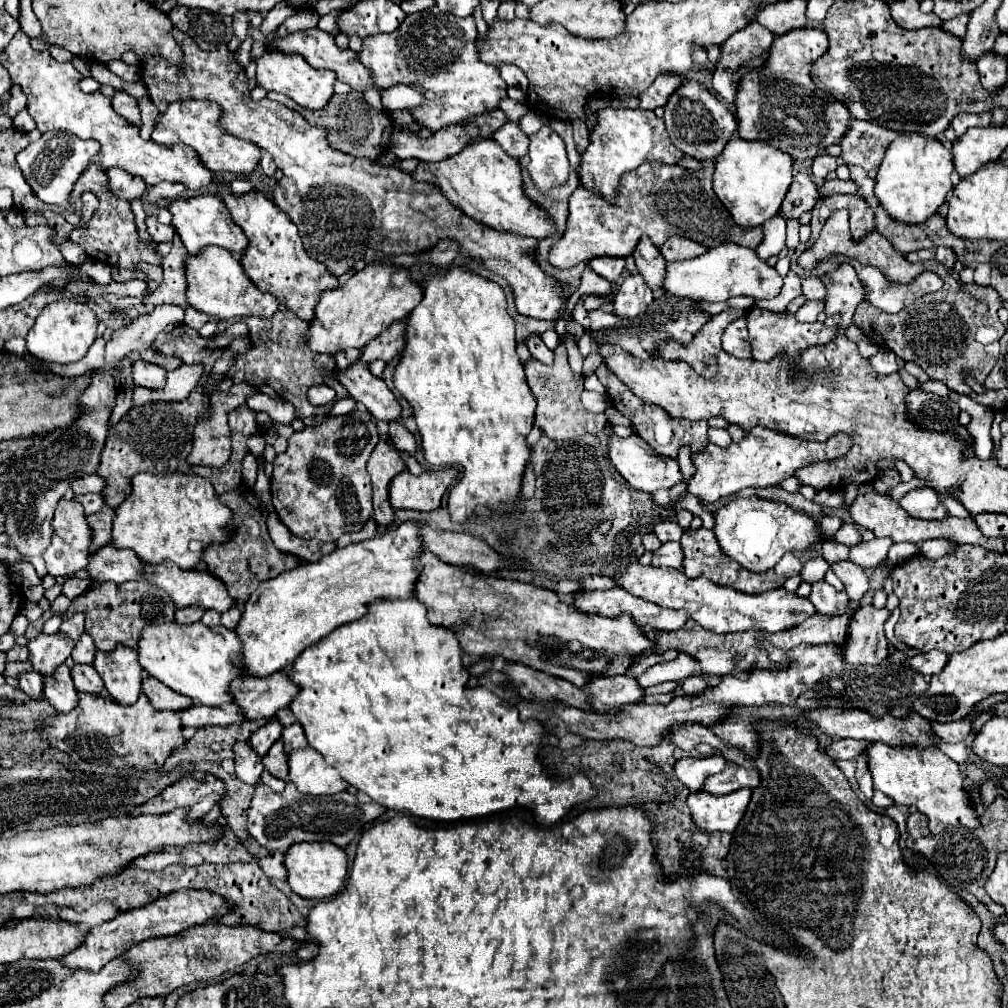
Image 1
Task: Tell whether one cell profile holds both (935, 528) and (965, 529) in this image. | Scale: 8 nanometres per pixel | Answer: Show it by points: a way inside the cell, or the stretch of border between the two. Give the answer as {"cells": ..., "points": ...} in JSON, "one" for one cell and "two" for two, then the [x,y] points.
{"cells":"one","points":[[950,531]]}

